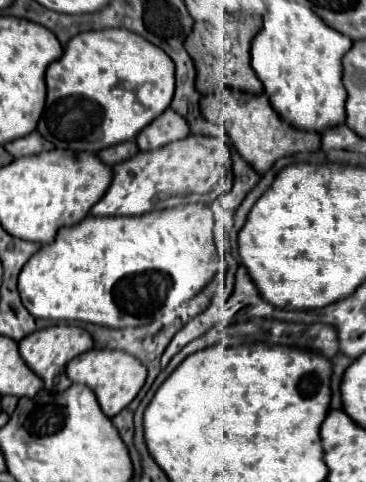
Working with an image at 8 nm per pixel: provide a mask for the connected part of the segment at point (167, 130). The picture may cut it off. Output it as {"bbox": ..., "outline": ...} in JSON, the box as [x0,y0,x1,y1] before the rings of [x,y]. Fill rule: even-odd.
{"bbox":[137,107,189,151],"outline":[[[169,107],[137,135],[137,145],[141,151],[149,151],[149,149],[163,147],[171,141],[183,139],[187,135],[189,135],[187,121]]]}

